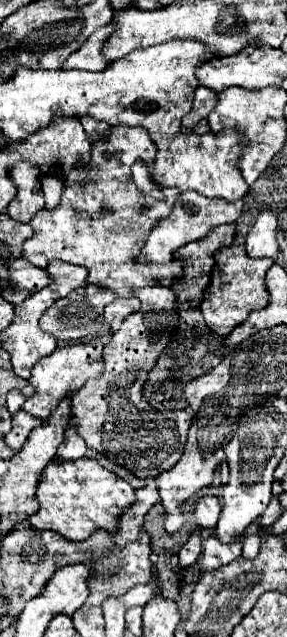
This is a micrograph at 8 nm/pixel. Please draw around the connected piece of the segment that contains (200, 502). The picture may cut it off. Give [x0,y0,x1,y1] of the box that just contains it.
[195,495,221,527]

